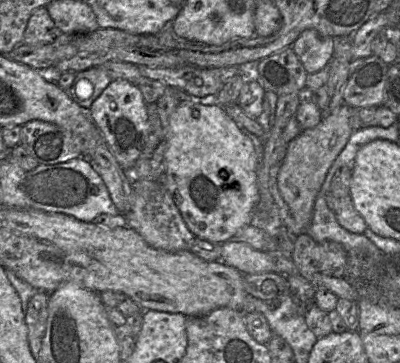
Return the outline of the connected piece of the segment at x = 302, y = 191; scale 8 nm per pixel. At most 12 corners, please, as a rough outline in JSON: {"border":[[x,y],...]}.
{"border":[[343,104],[287,145],[278,188],[307,233],[328,170],[353,133]]}

